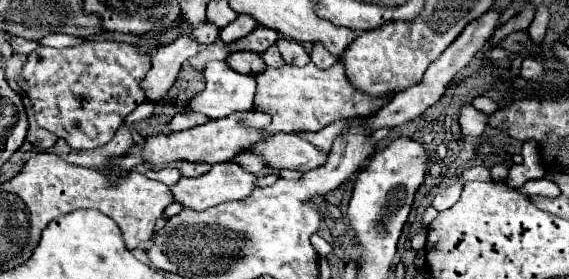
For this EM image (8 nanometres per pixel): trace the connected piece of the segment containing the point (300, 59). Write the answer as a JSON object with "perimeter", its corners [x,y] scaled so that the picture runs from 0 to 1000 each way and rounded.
{"perimeter":[[[489,140],[485,161],[506,233],[538,233],[545,219],[545,197],[534,183],[534,168],[513,140]]]}

